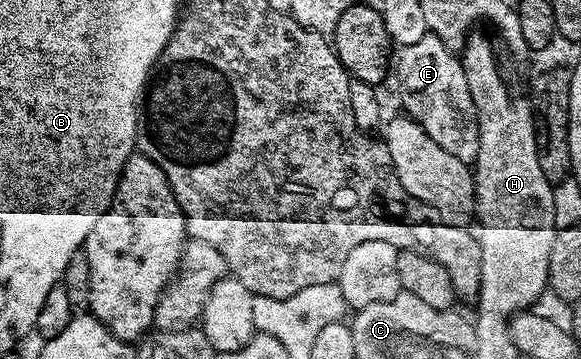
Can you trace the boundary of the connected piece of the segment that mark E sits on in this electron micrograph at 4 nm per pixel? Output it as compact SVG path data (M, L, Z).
M431 35L418 39L418 43L403 46L399 53L400 66L396 73L400 76L400 93L404 96L403 112L419 123L438 147L445 148L458 159L475 162L480 142L478 113L461 58L447 49L442 39Z

